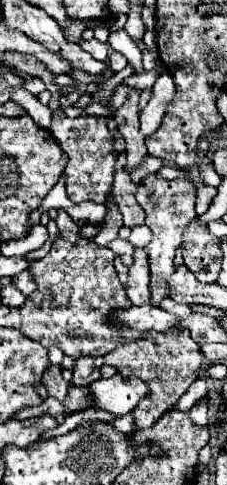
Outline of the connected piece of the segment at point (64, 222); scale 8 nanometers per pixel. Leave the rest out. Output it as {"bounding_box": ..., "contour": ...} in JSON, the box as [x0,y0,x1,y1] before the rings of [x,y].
{"bounding_box":[57,210,89,242],"contour":[[[59,210],[59,214],[57,214],[57,226],[59,226],[59,232],[61,232],[61,236],[65,238],[65,240],[69,240],[69,242],[79,242],[79,240],[89,240],[89,238],[85,238],[85,236],[81,236],[81,232],[79,232],[79,224],[75,224],[73,222],[73,218],[65,212],[65,210]]]}

